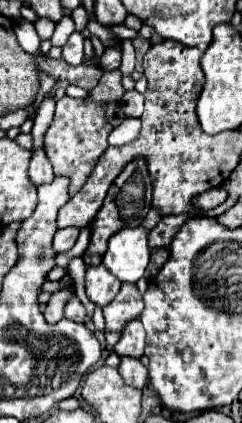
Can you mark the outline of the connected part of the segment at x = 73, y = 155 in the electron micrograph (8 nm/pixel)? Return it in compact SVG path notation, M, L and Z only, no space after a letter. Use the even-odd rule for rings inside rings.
M111 71L111 73L103 73L97 87L91 91L91 99L75 99L65 95L57 101L53 123L45 135L45 153L53 165L55 175L65 175L71 179L71 189L69 189L71 195L75 195L83 187L97 159L109 147L107 137L113 131L113 127L107 123L103 107L109 101L121 101L123 91L125 89L121 85L121 71Z

